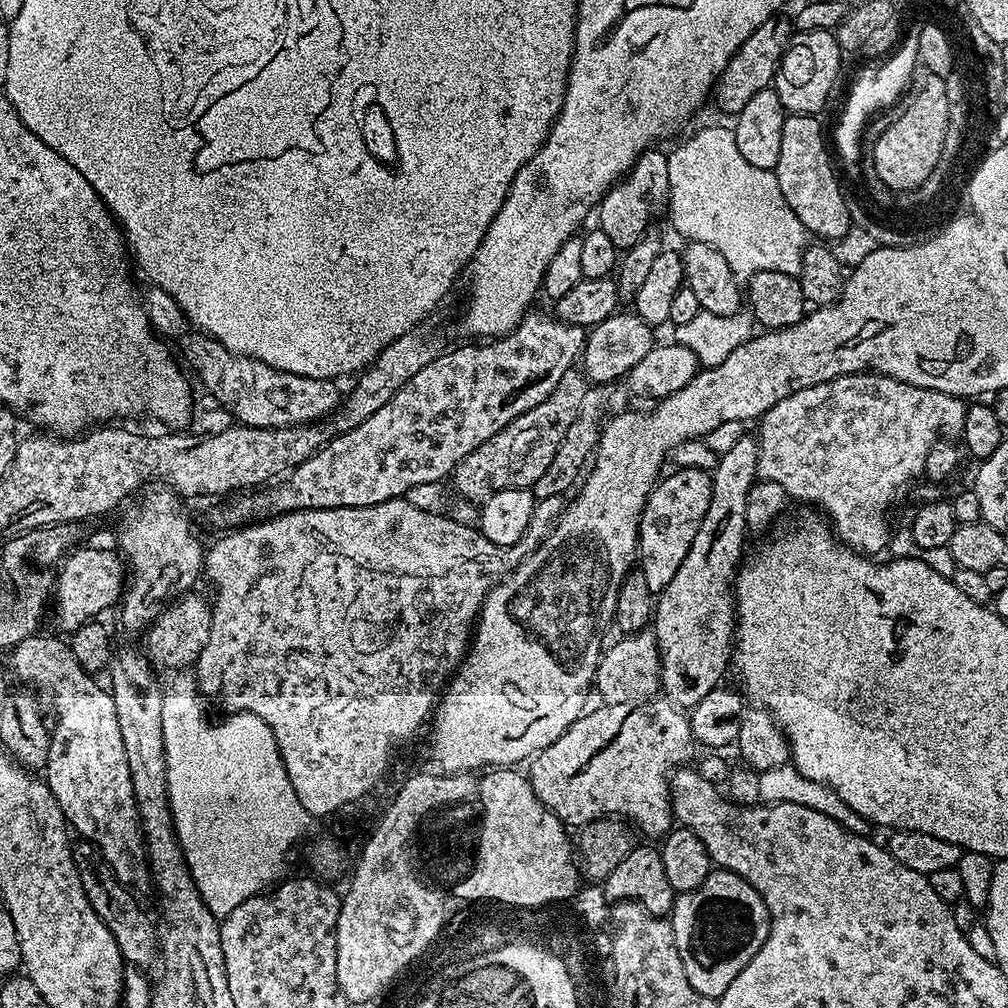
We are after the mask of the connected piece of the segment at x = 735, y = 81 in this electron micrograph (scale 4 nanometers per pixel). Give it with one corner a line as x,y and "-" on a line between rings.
784,14
774,15
766,22
762,22
762,26
758,26
758,30
754,30
750,38
746,38
746,42
742,42
738,51
729,58
728,65
721,70
715,81
714,100
716,96
717,106
729,114
738,113
742,110
742,106
746,106
746,102
750,102
750,98
754,98
754,94
758,94
758,90
773,87
776,71
784,61
793,35
793,21
789,17
787,20

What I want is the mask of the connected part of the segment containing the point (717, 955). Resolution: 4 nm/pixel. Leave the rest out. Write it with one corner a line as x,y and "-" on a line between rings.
723,870
709,872
706,882
702,882
700,888
693,892
681,892
677,895
676,903
670,913
672,929
674,930
674,942
678,946
678,958
682,958
682,970
686,970
686,982
698,990
698,994
709,996
711,1000
719,1001
722,994
726,994
726,986
742,974
742,970
762,950
762,942
766,942
768,931
772,925
770,914
766,910
766,902
738,874

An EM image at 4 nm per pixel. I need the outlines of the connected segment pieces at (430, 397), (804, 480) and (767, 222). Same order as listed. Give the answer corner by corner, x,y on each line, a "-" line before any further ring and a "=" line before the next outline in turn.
529,311
520,320
513,332
489,339
487,342
472,342
461,348
446,351
430,366
422,366
382,410
377,410
354,430
335,436
324,448
318,449
306,462
291,469
283,478
271,486
261,487
251,494
244,494
224,504
216,512
216,520
225,524
225,529
247,526
265,518
286,512
301,512
307,508
361,508
374,506
387,500
403,497
408,488
422,483
440,482
451,477
456,465
462,463
471,452
478,450
482,442
492,440
514,418
534,410
538,402
546,402
554,394
554,386
566,370
570,370
581,359
584,351
586,330
577,324
567,324
555,315
=
855,372
798,390
759,417
759,479
773,480
792,500
817,504
830,521
833,533
848,547
861,554
880,554
876,552
888,544
887,512
892,499
903,484
923,473
926,454
930,454
930,446
936,440
956,438
963,433
965,407
965,401
959,396
910,386
878,372
=
731,127
704,128
701,132
694,133
689,140
682,141
676,149
671,149
668,152
668,169
670,170
670,178
668,179
668,203
666,205
666,212
672,215
673,230
678,235
685,236
685,241
691,242
697,240
703,244
714,246
714,250
718,250
718,254
722,254
722,258
726,258
730,270
737,278
747,278
758,274
762,270
776,270
782,274
799,277
800,263
810,244
809,233
805,232
802,222
798,222
794,210
790,210
786,198
782,198
782,190
778,186
778,178
776,177
775,171
767,168
759,168
758,166
750,166
750,162
746,162
746,158
742,158
741,152
738,151
735,131

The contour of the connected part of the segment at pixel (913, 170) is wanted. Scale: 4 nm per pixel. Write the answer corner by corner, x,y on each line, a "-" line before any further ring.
932,79
918,98
906,106
901,117
894,117
890,122
888,134
874,147
874,167
878,178
887,180
897,188
911,187
924,180
928,170
939,155
940,143
944,136
944,124
947,120
947,101
944,98
944,87
940,80

